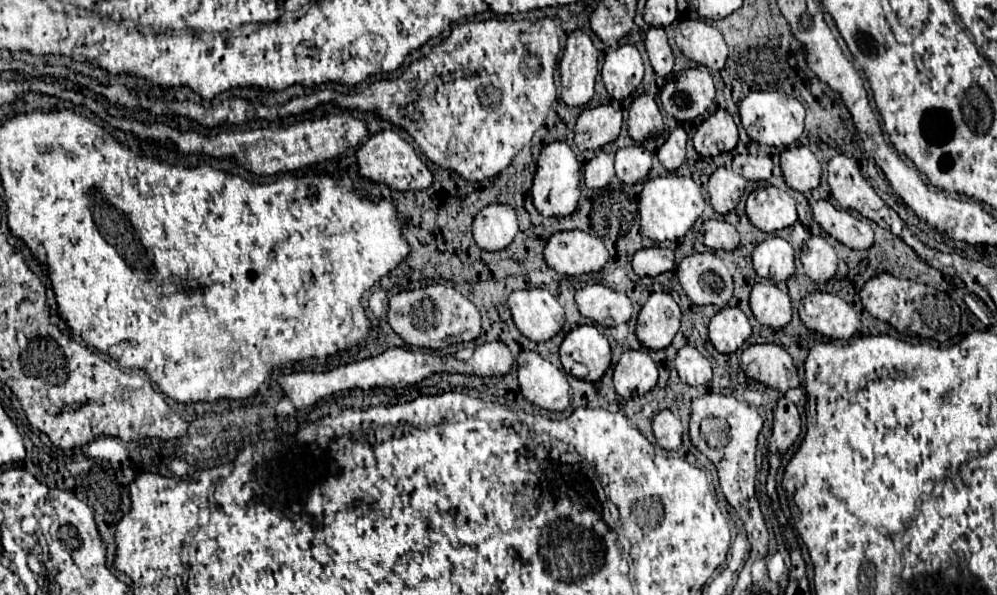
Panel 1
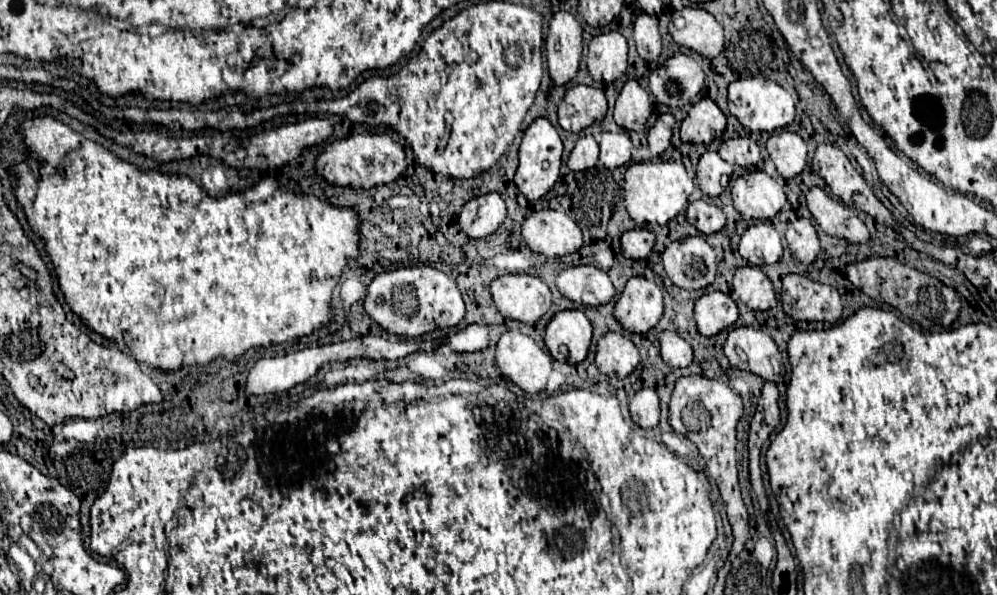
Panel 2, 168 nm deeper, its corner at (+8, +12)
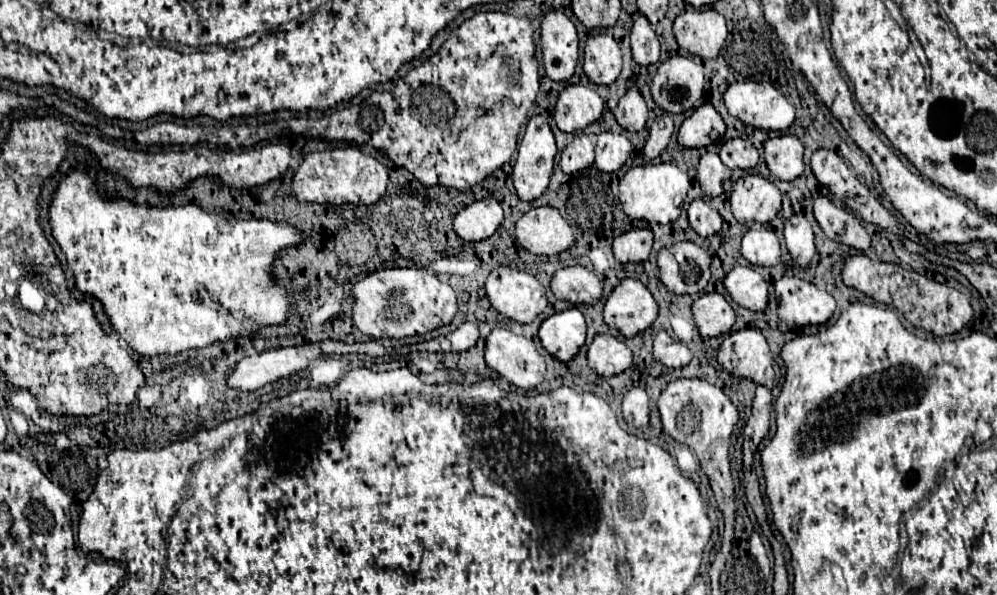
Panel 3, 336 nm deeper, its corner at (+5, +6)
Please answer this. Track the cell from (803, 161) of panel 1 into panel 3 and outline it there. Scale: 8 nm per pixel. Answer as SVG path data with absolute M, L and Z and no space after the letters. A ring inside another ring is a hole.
M793 135L765 141L765 163L775 179L793 181L803 173L803 143Z

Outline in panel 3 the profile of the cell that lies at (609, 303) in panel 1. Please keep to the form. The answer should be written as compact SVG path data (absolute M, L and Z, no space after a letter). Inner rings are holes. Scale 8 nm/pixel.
M565 267L553 273L551 291L557 299L577 303L577 293L587 291L593 301L599 301L603 293L603 281L585 267Z

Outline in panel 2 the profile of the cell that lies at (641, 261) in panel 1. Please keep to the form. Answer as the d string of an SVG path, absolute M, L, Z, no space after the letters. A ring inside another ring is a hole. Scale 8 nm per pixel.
M632 229L626 231L620 239L622 243L622 255L628 259L646 259L652 253L652 247L656 243L656 235L646 229Z

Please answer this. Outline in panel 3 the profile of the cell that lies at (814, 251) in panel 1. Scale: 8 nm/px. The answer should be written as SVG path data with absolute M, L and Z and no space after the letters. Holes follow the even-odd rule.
M791 215L785 221L785 243L791 257L801 265L809 265L815 255L815 235L803 215Z

